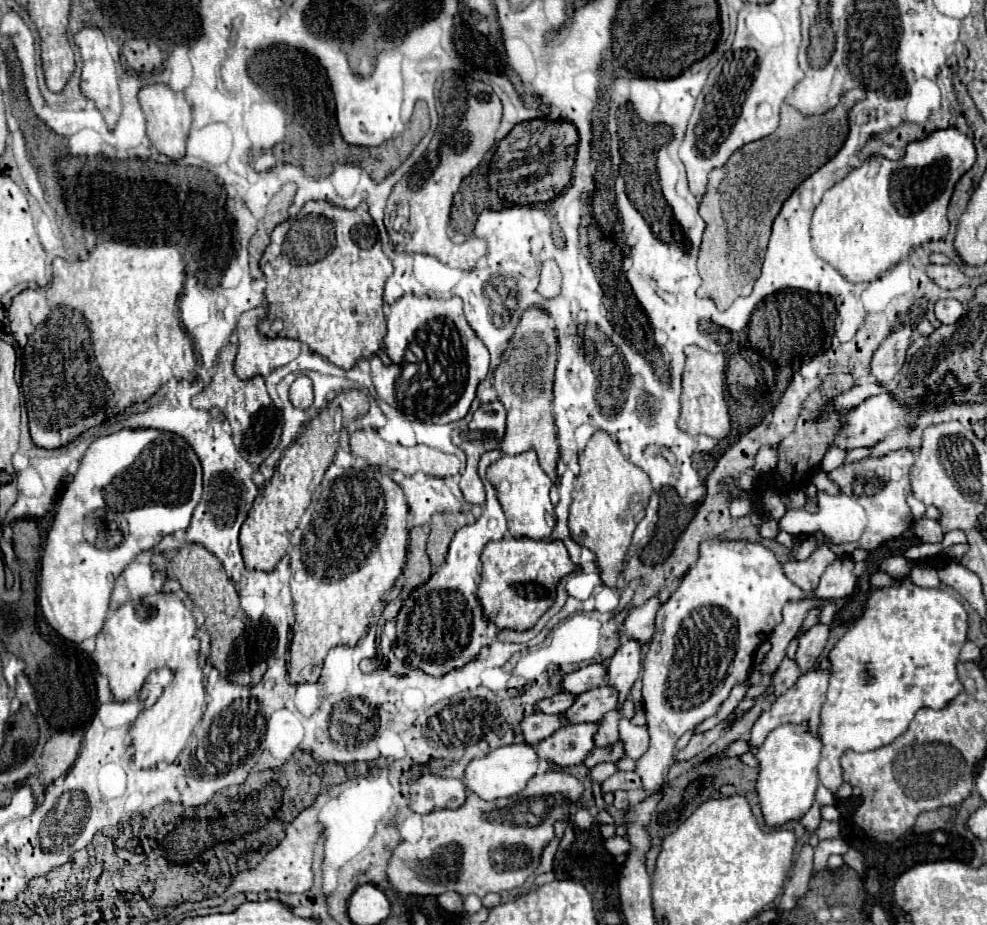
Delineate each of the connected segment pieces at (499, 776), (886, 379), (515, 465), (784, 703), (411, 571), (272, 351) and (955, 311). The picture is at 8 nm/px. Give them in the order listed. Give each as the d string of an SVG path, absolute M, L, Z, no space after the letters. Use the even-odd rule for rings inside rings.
M512 743L506 747L494 749L480 759L472 759L464 771L462 783L468 791L476 793L478 797L482 797L486 801L492 801L498 797L512 797L512 795L518 795L526 787L528 779L536 775L538 765L540 765L538 755L536 755L536 749L532 745Z
M902 325L896 331L892 331L876 349L870 363L870 375L880 385L890 385L900 367L904 365L906 349L912 343L912 331L914 329L908 329L908 325Z
M526 451L520 455L502 455L496 463L488 467L486 477L496 489L498 501L502 505L502 511L506 513L508 519L508 531L512 537L530 537L530 539L546 539L550 537L556 517L554 517L554 507L550 503L550 487L552 481L550 477L542 471L536 451Z
M816 669L816 671L804 673L804 675L798 679L798 683L796 683L792 689L788 689L788 693L782 693L782 695L772 703L772 707L770 707L768 711L762 711L762 715L756 719L756 723L754 723L754 727L752 727L752 731L750 731L748 745L750 745L752 749L758 749L758 747L764 743L766 735L768 735L770 731L774 731L776 727L780 727L782 723L784 723L784 725L802 725L802 723L806 723L806 725L808 725L808 731L810 731L812 735L816 735L816 733L818 733L818 725L820 725L820 705L824 703L826 687L828 687L828 671L818 671L818 669Z
M414 527L410 531L410 553L404 565L404 575L408 575L410 589L422 585L430 577L430 561L426 553L426 533L422 527Z
M260 305L260 307L248 309L238 319L238 337L240 337L240 341L238 341L238 355L236 355L236 361L234 361L234 369L236 369L236 375L240 379L250 379L254 375L266 377L276 367L282 367L282 365L290 363L292 359L296 359L300 355L300 349L302 349L300 341L296 341L296 339L282 339L282 337L270 339L270 337L266 337L266 335L262 335L258 331L258 321L262 317L266 317L266 311L268 309Z
M940 299L934 303L934 311L936 311L936 319L940 323L956 323L962 315L962 303L954 301L954 299Z

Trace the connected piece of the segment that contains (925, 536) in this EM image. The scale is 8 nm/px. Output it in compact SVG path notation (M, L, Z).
M922 517L914 523L914 533L922 543L942 543L944 539L944 531L940 529L938 521Z

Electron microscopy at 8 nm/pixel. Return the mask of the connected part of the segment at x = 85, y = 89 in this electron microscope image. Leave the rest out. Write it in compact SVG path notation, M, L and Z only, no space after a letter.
M84 27L78 33L74 33L74 43L80 47L80 55L82 55L82 95L92 99L98 107L98 111L104 115L106 123L110 129L116 127L116 121L120 117L122 111L122 101L120 101L120 89L118 89L118 73L116 73L116 61L108 51L108 43L104 33L98 27Z

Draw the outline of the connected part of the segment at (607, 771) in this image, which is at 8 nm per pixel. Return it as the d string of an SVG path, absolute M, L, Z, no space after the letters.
M598 763L596 767L592 767L590 769L590 773L588 773L588 777L592 779L592 783L596 783L596 785L600 785L604 779L608 779L610 775L614 775L618 769L616 769L616 765L614 763Z

